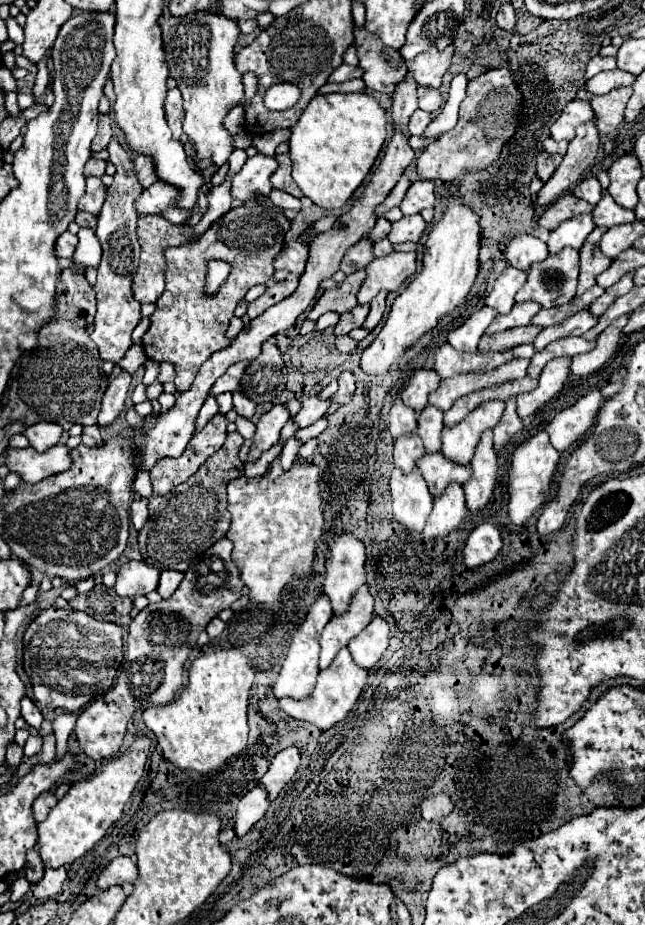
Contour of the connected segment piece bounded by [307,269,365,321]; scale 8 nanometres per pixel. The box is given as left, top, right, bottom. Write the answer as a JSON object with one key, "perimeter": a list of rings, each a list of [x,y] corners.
{"perimeter":[[[365,269],[349,275],[341,283],[339,289],[325,291],[307,317],[313,319],[313,321],[317,321],[327,311],[337,311],[337,313],[349,313],[349,311],[353,311],[357,307],[357,293],[359,293],[363,281],[365,281]]]}

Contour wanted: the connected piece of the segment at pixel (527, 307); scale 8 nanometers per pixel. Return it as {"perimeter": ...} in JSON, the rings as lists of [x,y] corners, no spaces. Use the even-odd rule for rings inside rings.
{"perimeter":[[[525,301],[525,303],[515,303],[513,309],[507,315],[497,315],[495,321],[489,325],[487,333],[499,333],[503,329],[513,329],[513,327],[521,327],[521,325],[529,325],[531,319],[537,315],[537,311],[541,309],[539,303],[535,301]]]}

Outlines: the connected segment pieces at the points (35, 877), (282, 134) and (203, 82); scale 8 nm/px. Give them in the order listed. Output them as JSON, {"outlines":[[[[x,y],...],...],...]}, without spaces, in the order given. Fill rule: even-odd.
{"outlines":[[[[35,847],[29,849],[29,853],[27,853],[27,879],[29,879],[29,883],[41,881],[43,871],[45,871],[45,867],[43,867],[43,861],[41,861],[37,849]]],[[[279,129],[279,131],[273,131],[273,133],[265,133],[265,135],[257,135],[253,139],[253,145],[259,149],[259,153],[265,153],[265,155],[275,155],[275,149],[279,143],[287,141],[291,135],[289,129]]],[[[189,13],[185,17],[167,15],[159,21],[169,75],[177,81],[177,89],[183,95],[183,133],[193,143],[197,161],[211,161],[213,167],[223,167],[235,151],[235,135],[225,131],[223,119],[243,99],[241,73],[233,65],[233,47],[239,37],[239,27],[225,15],[215,13]]]]}

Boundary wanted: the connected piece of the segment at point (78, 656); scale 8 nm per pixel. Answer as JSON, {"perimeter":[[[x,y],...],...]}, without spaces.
{"perimeter":[[[51,607],[31,621],[23,637],[23,667],[33,685],[35,699],[53,709],[81,711],[111,689],[123,659],[123,629],[115,623],[95,621],[75,609]]]}

